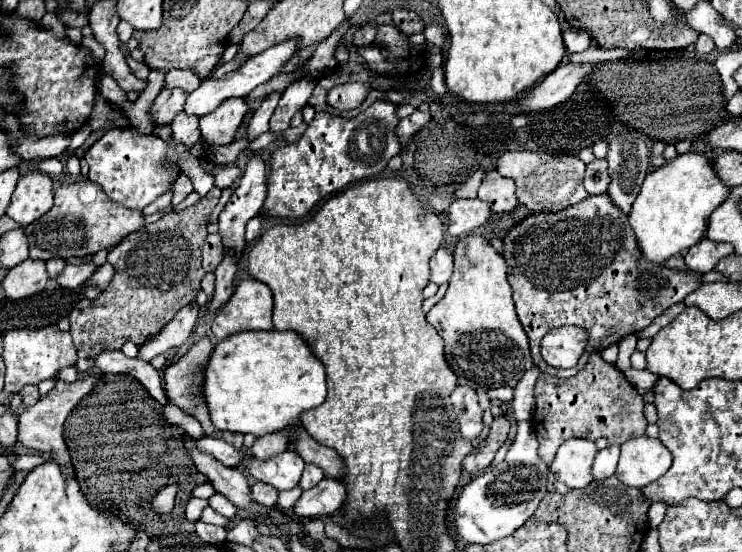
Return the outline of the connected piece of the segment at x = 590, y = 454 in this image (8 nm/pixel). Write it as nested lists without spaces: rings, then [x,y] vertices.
[[[570,438],[558,448],[550,470],[556,480],[564,482],[566,486],[584,488],[592,482],[592,464],[596,452],[598,448],[594,442]]]

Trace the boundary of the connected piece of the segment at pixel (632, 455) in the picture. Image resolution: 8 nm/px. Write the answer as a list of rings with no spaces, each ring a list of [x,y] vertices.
[[[648,436],[632,438],[622,444],[616,476],[626,486],[644,488],[658,480],[670,468],[670,462],[672,454],[660,440],[652,440]]]

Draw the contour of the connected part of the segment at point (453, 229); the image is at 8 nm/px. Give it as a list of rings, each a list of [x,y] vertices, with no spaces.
[[[478,198],[454,200],[448,210],[448,232],[460,238],[466,234],[474,234],[476,230],[488,226],[492,220],[494,220],[494,214],[488,202],[482,202]]]

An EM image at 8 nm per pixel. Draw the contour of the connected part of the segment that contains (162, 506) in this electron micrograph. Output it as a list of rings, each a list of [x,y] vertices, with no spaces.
[[[166,486],[166,488],[162,488],[162,490],[156,494],[156,498],[154,498],[154,502],[152,502],[156,513],[168,514],[172,511],[175,504],[176,492],[178,492],[178,486]]]

